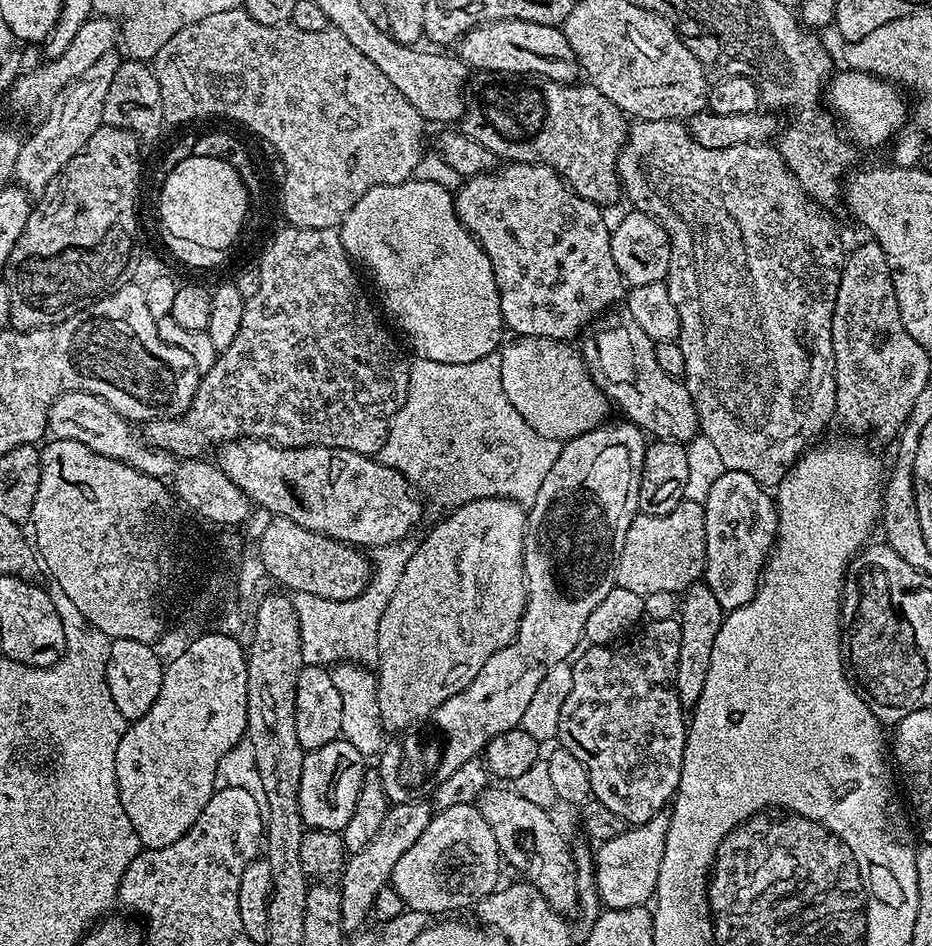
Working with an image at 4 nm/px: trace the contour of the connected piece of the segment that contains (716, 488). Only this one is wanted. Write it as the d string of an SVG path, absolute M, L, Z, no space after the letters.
M725 470L712 486L710 486L706 498L703 502L704 506L704 529L706 530L706 558L704 559L704 574L702 582L710 590L710 594L714 594L714 598L718 598L718 606L724 608L725 613L738 610L742 606L746 606L754 598L754 594L760 585L760 577L764 575L764 565L768 563L768 555L772 552L772 547L776 545L776 523L780 517L780 513L776 511L776 502L773 493L767 487L758 482L754 482L754 478L750 478L750 474L742 474L741 472L730 472Z

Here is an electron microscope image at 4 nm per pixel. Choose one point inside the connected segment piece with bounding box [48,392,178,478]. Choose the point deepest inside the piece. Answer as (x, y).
(82, 417)

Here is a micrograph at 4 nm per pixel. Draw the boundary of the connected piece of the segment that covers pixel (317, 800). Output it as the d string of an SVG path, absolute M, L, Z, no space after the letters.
M341 738L318 746L318 750L307 753L302 762L302 782L298 786L298 806L304 819L305 829L343 833L350 814L358 802L358 794L364 785L366 757L357 747Z

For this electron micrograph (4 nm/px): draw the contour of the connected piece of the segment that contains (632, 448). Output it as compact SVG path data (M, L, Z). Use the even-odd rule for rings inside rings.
M605 422L586 434L575 436L561 447L558 462L550 466L550 474L546 474L538 490L538 498L534 498L527 509L524 585L528 591L528 601L520 615L516 637L489 658L486 666L478 670L478 678L474 678L466 690L454 694L454 698L446 698L446 702L442 702L442 706L438 706L424 720L403 729L397 735L400 736L397 740L389 739L385 743L378 756L378 771L389 805L410 804L413 800L427 797L442 782L446 782L446 778L450 778L458 766L477 759L495 736L519 728L522 714L526 714L526 705L530 703L534 690L538 690L538 682L546 678L546 670L568 660L581 647L586 618L590 618L594 606L598 606L598 602L610 594L614 586L619 546L626 538L626 530L630 530L630 522L640 512L638 486L642 478L646 436L634 423L612 423Z

